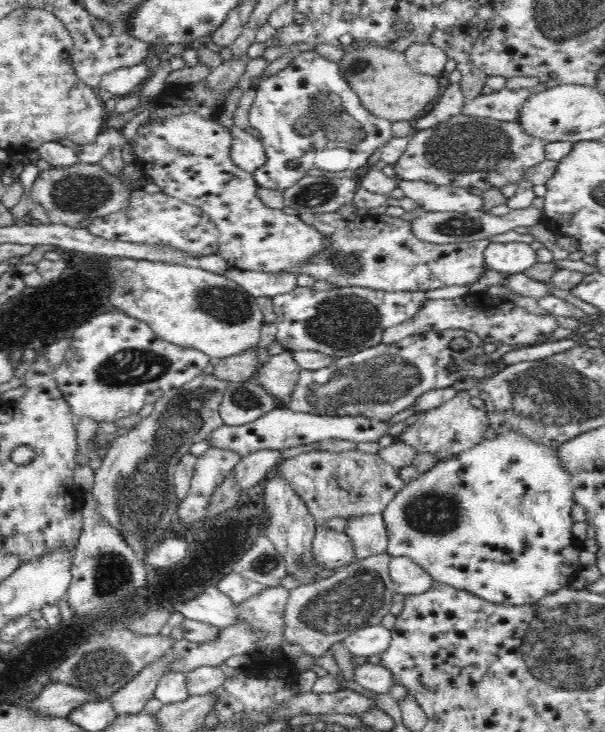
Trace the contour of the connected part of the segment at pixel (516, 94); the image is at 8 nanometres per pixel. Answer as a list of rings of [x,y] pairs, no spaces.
[[[503,87],[489,94],[480,94],[474,100],[465,101],[461,114],[480,118],[494,118],[502,122],[517,120],[521,104],[528,98],[527,88]]]

